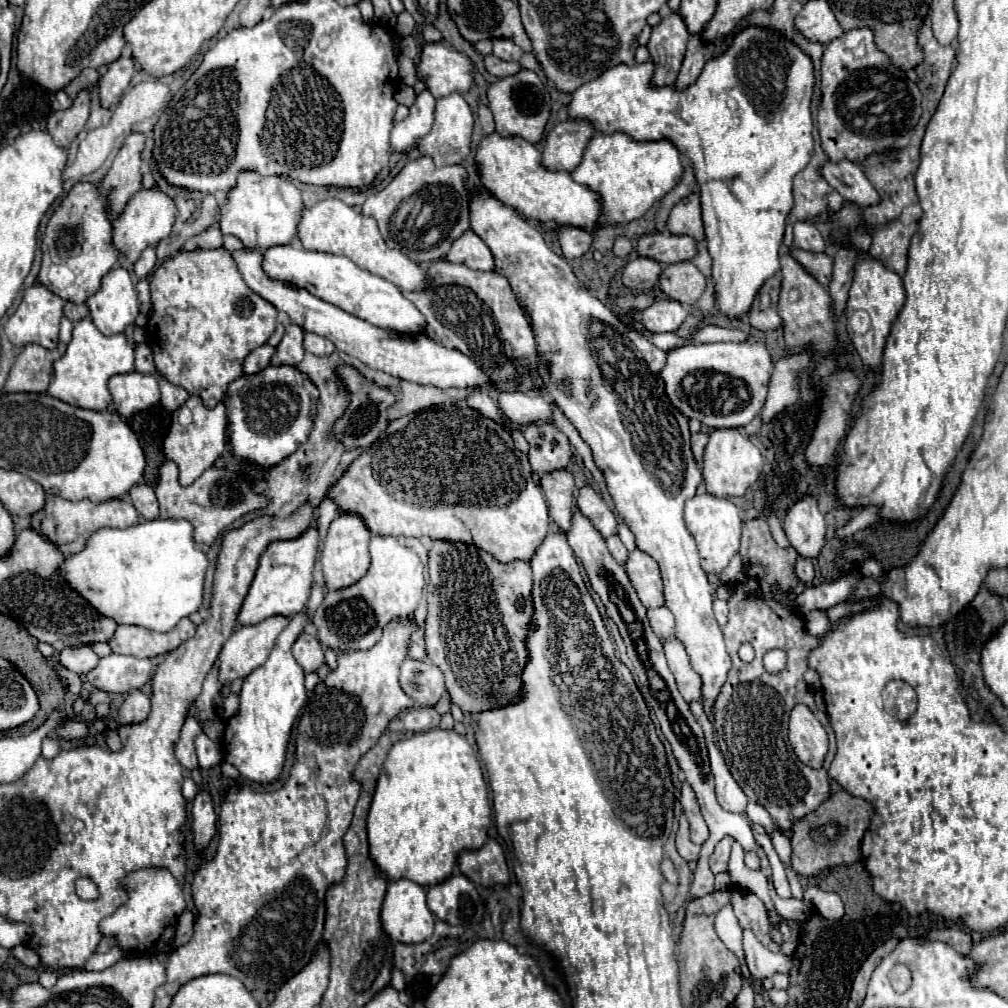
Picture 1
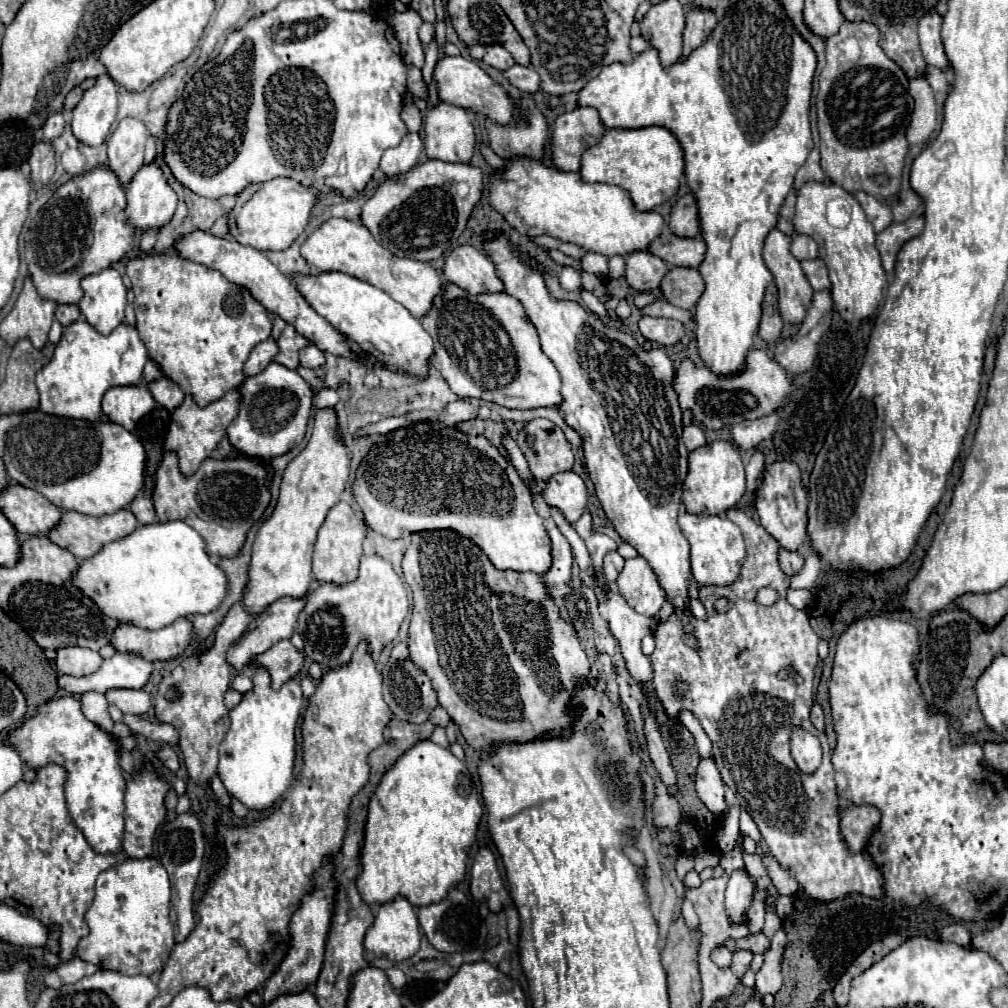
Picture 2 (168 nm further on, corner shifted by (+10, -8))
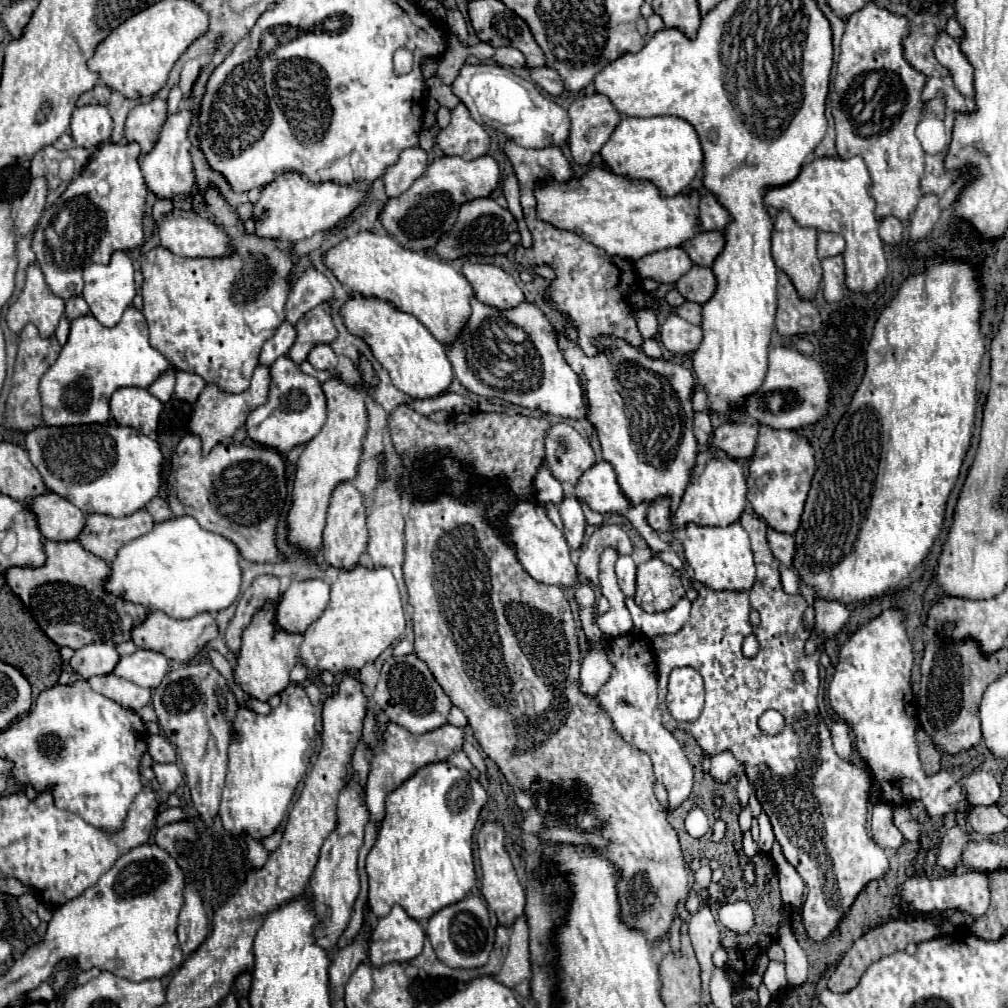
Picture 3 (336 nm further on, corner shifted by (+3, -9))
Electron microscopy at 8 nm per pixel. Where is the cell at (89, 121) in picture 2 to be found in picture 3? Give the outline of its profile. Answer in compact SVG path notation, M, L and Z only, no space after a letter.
M102 105L76 107L70 119L70 135L78 147L96 147L110 139L112 117Z

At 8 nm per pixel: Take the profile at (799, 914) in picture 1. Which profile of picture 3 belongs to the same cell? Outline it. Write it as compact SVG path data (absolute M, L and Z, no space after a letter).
M700 907L690 919L690 939L702 969L702 995L708 995L708 981L714 969L712 953L720 947L720 933L710 907Z

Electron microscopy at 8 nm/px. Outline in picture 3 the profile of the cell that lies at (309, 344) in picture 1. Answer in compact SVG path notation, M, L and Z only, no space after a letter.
M316 345L310 353L308 353L308 361L316 367L316 369L324 369L334 373L336 371L336 353L332 351L330 345Z

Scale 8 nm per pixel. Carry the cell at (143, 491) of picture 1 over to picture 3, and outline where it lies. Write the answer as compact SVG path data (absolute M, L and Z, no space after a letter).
M154 497L148 505L146 505L146 511L154 517L156 523L160 521L168 521L172 517L172 511L168 507L168 503L162 499L162 497Z

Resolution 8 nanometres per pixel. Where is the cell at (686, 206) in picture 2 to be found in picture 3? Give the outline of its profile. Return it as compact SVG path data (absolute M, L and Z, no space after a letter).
M704 195L700 199L700 227L702 231L724 231L732 221L728 209L718 203L714 195Z

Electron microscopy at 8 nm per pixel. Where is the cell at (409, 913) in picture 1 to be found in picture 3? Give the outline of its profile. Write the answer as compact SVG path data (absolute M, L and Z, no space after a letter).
M400 905L378 919L378 925L370 933L368 957L372 967L388 963L406 963L420 955L424 943L424 931L418 921L406 915Z

